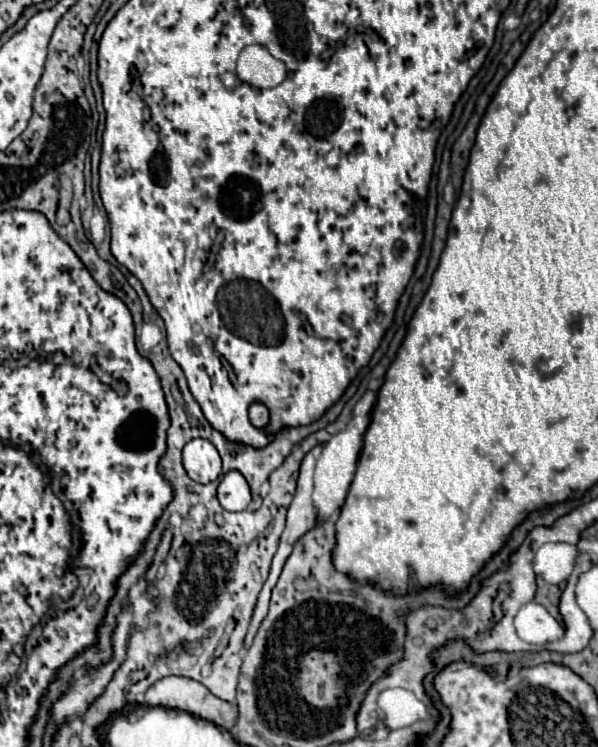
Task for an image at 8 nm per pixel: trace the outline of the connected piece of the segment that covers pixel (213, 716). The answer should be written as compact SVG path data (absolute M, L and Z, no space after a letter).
M167 676L159 682L155 682L147 692L145 692L145 704L147 706L163 706L163 708L177 708L183 712L189 712L193 716L199 716L203 720L209 720L225 730L231 730L237 722L237 706L229 704L221 698L217 698L215 694L211 694L201 682L195 682L191 678L183 678L183 676Z

